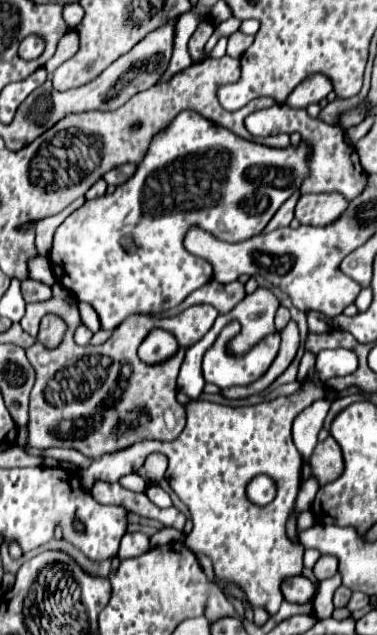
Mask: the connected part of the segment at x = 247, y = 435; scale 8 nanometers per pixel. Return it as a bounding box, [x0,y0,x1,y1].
[79,382,325,616]

